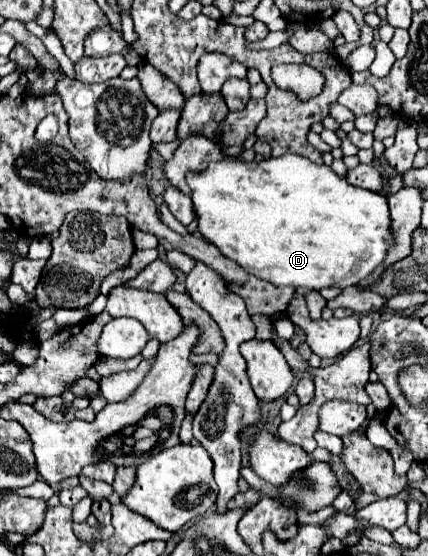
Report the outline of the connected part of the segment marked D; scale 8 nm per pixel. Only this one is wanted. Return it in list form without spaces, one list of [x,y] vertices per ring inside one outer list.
[[[240,154],[228,156],[212,162],[202,172],[188,172],[186,182],[192,188],[190,198],[198,218],[198,232],[248,274],[274,286],[304,286],[312,290],[354,286],[386,256],[386,246],[390,244],[386,198],[348,184],[330,166],[318,166],[300,154],[282,154],[260,162],[242,162]]]

